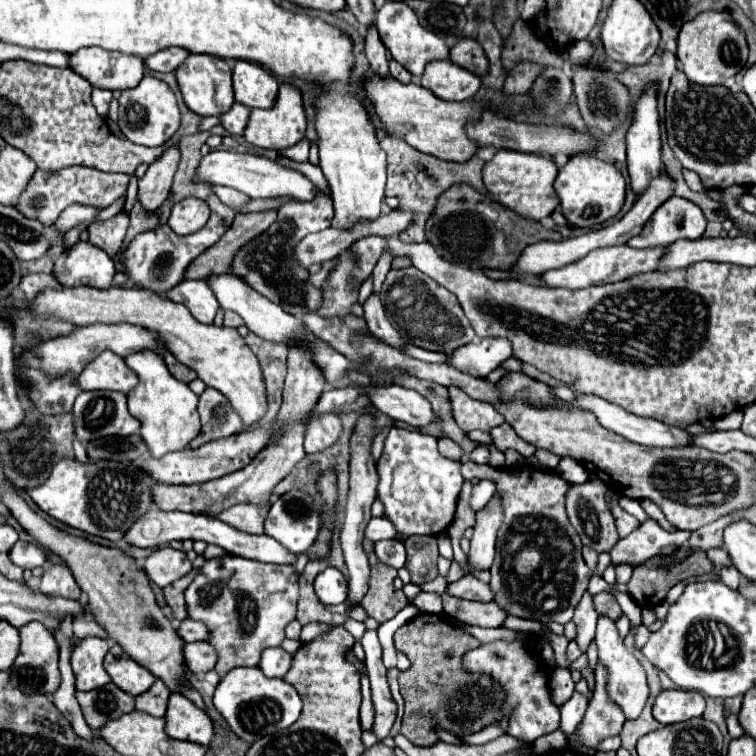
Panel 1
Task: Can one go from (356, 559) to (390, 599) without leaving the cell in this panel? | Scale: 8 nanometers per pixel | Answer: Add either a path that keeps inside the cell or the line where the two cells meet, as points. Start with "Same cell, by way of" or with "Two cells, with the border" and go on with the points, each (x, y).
Two cells, with the border (361, 606), (363, 597), (367, 594), (370, 581), (370, 565), (368, 562), (367, 554), (365, 553), (362, 544), (364, 538)

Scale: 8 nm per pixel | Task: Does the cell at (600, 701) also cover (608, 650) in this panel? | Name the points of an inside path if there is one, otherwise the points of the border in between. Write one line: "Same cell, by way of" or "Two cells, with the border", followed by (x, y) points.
Two cells, with the border (598, 664), (603, 665), (607, 670), (606, 688), (608, 698), (623, 710), (623, 715), (627, 721)

